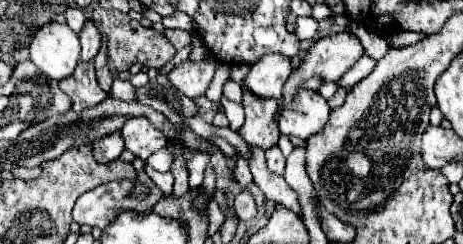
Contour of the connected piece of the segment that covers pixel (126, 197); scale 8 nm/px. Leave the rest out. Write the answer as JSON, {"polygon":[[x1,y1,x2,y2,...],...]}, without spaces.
{"polygon":[[137,172,137,180,149,188,149,194,145,198,133,196,131,180,101,184,77,198,73,208,73,220,79,224,105,228,121,210,151,212,155,202,161,198,161,190,151,182,145,172]]}

